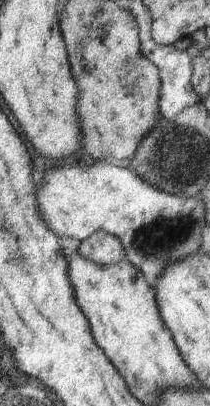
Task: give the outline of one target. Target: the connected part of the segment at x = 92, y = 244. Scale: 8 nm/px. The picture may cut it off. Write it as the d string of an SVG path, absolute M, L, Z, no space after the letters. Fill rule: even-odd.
M96 231L96 235L83 241L78 253L98 265L120 265L127 260L122 243L105 231Z

